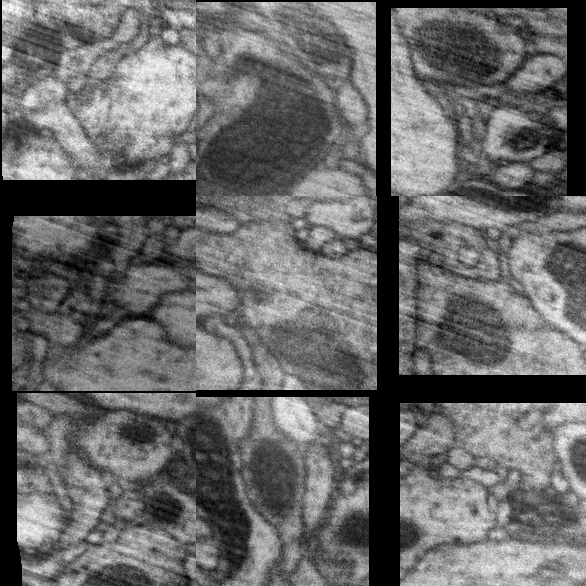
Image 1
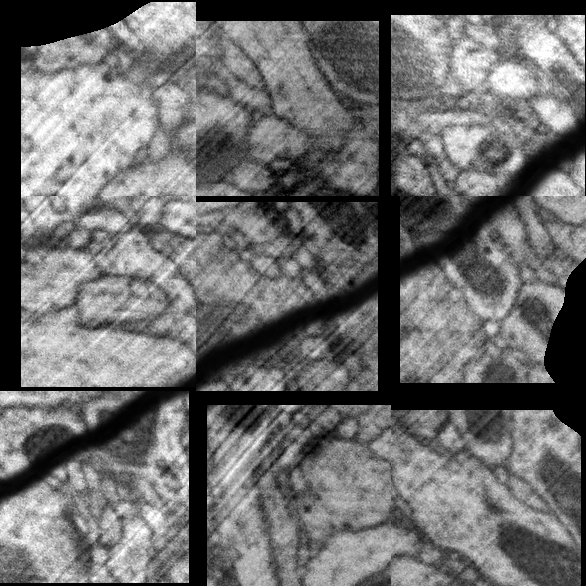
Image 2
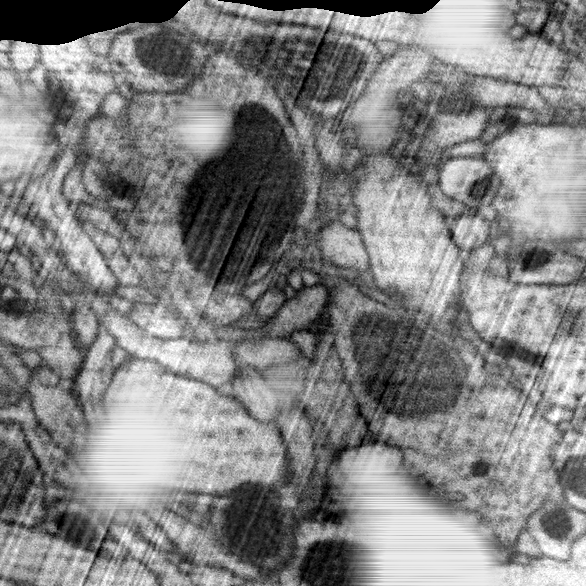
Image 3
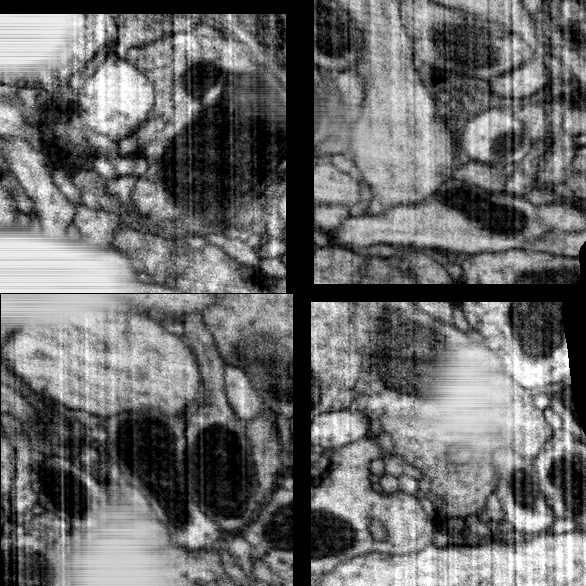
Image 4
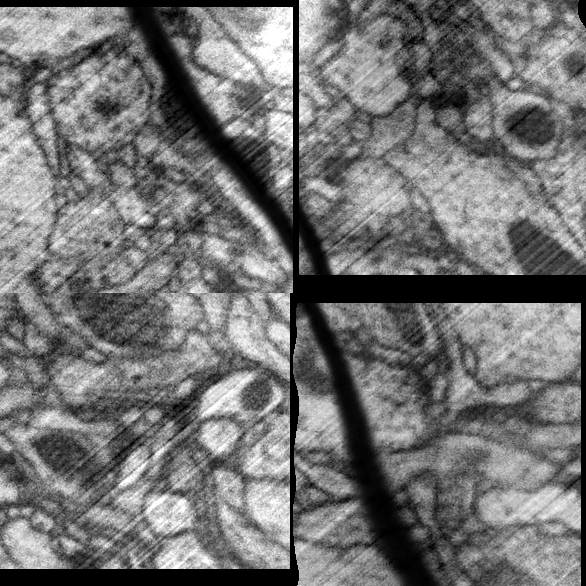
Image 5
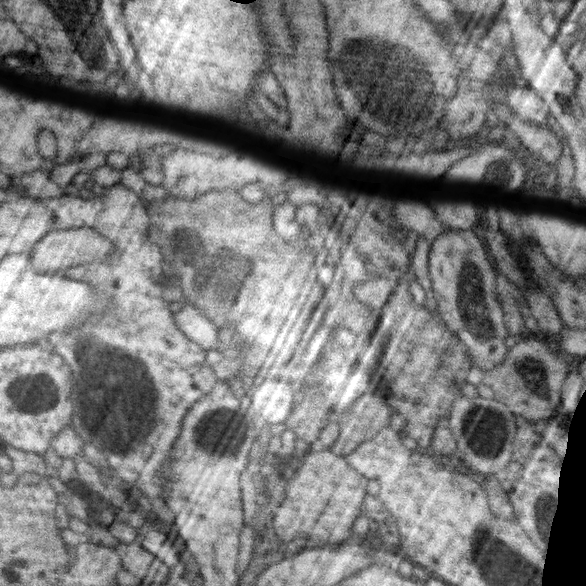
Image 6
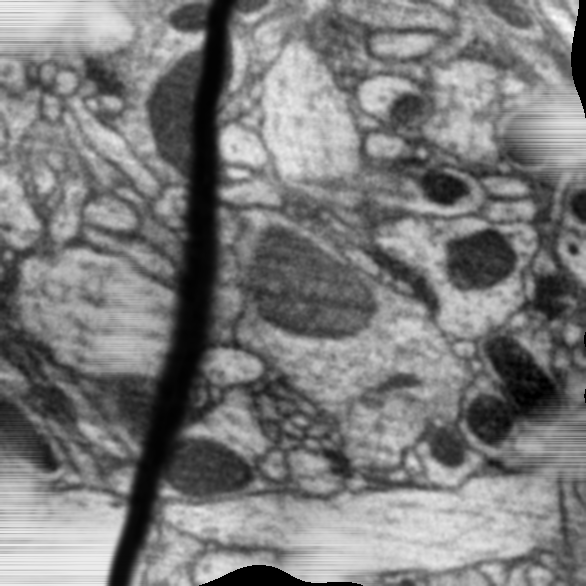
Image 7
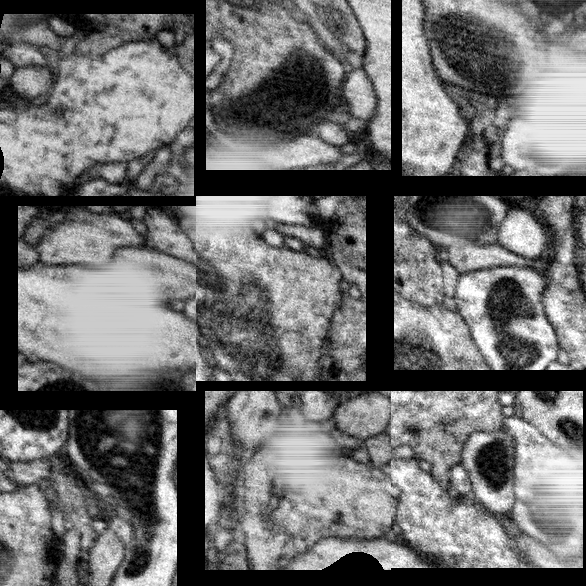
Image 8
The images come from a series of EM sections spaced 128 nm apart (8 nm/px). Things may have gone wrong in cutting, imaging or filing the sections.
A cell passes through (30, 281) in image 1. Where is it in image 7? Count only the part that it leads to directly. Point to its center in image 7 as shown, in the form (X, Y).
(2, 203)

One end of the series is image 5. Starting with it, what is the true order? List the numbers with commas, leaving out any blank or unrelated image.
5, 6, 2, 8, 1, 4, 7, 3

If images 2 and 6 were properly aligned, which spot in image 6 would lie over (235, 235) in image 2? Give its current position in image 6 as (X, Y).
(252, 182)

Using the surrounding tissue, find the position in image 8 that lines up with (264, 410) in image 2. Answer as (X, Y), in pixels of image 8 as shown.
(281, 416)

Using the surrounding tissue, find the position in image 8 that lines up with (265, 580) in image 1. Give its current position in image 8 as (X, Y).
(167, 578)

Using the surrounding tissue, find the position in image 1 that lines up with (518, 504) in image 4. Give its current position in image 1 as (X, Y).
(585, 486)

